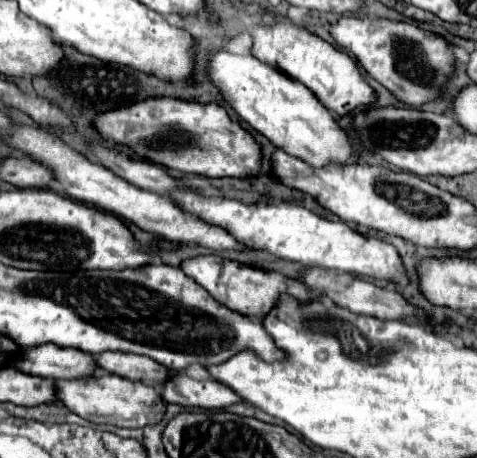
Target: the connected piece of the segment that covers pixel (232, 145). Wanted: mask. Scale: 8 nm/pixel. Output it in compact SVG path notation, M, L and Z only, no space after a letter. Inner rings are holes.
M146 98L134 106L124 106L98 114L92 120L102 140L114 140L132 148L140 158L206 178L256 178L262 168L262 150L254 136L238 122L230 120L218 104L198 104L180 98Z

